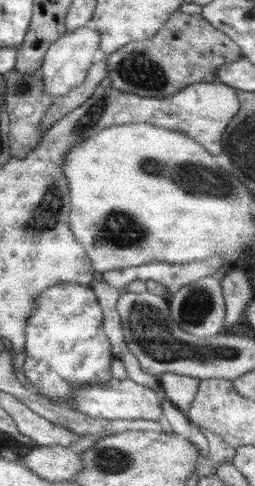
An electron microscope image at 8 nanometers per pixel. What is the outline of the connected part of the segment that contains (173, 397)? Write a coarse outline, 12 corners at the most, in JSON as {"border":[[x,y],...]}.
{"border":[[164,372],[158,381],[167,400],[185,415],[199,378]]}

